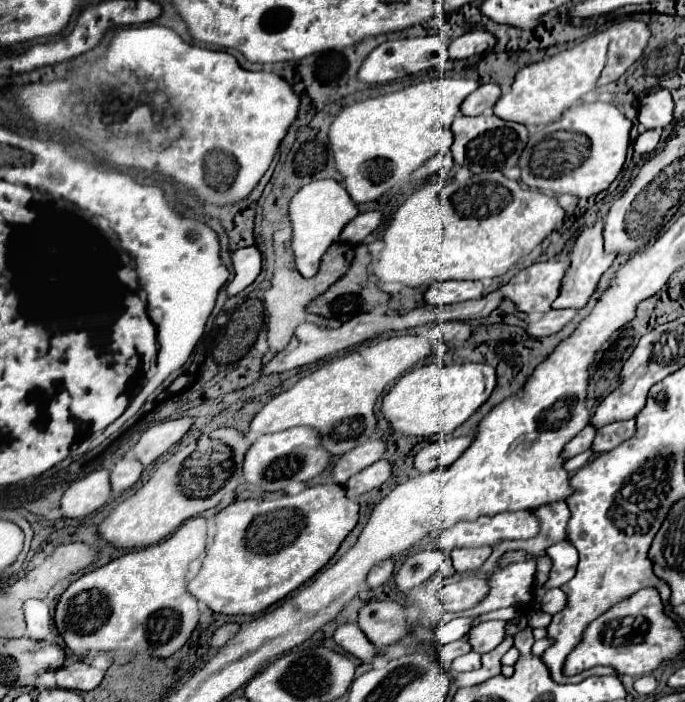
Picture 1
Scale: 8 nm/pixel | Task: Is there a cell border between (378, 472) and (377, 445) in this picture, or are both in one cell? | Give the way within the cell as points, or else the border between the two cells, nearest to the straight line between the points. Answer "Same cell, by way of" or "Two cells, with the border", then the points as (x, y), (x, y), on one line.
Two cells, with the border (344, 486), (359, 471), (384, 458)

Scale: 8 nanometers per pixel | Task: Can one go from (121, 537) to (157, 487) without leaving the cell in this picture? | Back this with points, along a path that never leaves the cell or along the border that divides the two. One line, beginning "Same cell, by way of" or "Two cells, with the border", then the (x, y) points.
Same cell, by way of (133, 512)

